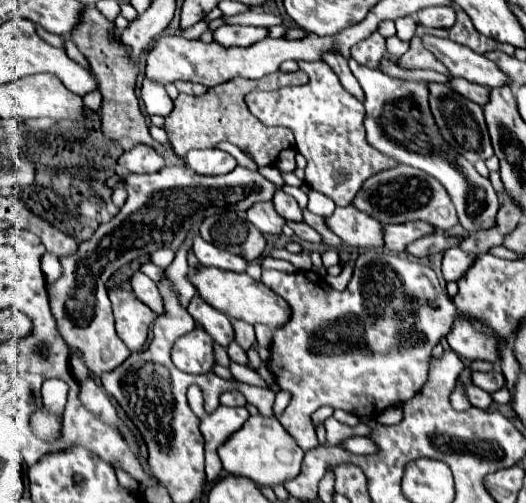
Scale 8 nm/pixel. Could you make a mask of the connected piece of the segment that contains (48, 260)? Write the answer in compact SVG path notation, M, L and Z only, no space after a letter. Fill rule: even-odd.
M45 253L41 259L41 271L45 275L45 280L48 284L54 283L62 275L62 267L57 255L53 253Z

